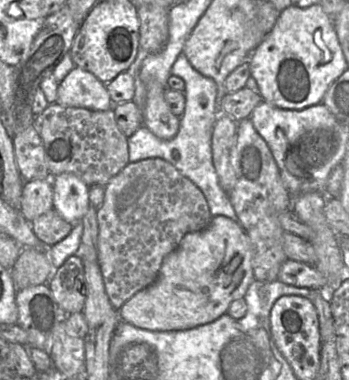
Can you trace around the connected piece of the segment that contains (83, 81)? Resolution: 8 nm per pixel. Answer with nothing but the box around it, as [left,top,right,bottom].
[56,66,113,111]

